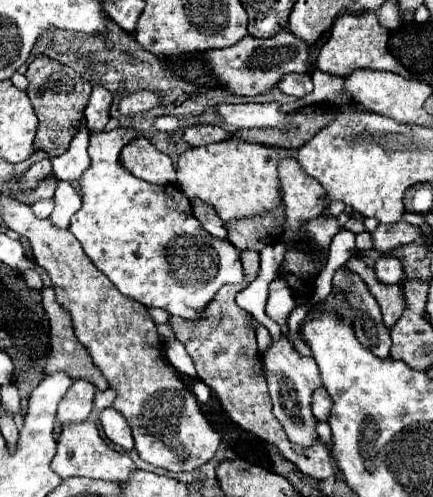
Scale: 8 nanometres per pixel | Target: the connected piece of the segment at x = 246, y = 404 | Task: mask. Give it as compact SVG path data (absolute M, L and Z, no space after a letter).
M244 250L240 258L245 272L245 282L223 286L215 294L215 298L209 302L209 306L205 308L205 314L201 314L199 320L185 320L185 318L171 316L169 328L173 330L175 338L185 346L187 354L193 358L197 376L219 396L225 412L231 416L233 422L237 422L243 430L249 430L251 434L277 446L279 452L307 476L313 476L317 480L329 478L333 474L333 462L329 452L325 450L325 444L321 440L317 440L311 448L293 444L287 438L281 422L277 422L277 418L273 416L271 398L269 398L267 382L263 376L263 364L261 364L261 358L257 356L259 348L255 342L255 330L251 328L251 316L235 304L235 294L246 288L258 274L259 253Z

